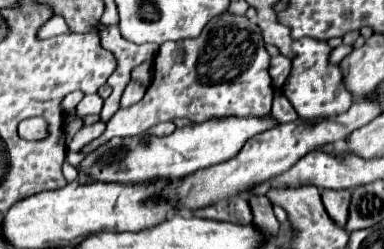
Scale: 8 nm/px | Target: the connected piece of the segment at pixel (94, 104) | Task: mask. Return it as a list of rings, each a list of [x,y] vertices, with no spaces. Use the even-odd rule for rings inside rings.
[[[84,95],[84,99],[82,99],[80,105],[78,105],[78,111],[80,111],[80,115],[82,115],[82,113],[84,113],[84,115],[100,113],[102,103],[104,103],[104,99],[98,97],[98,95]]]

